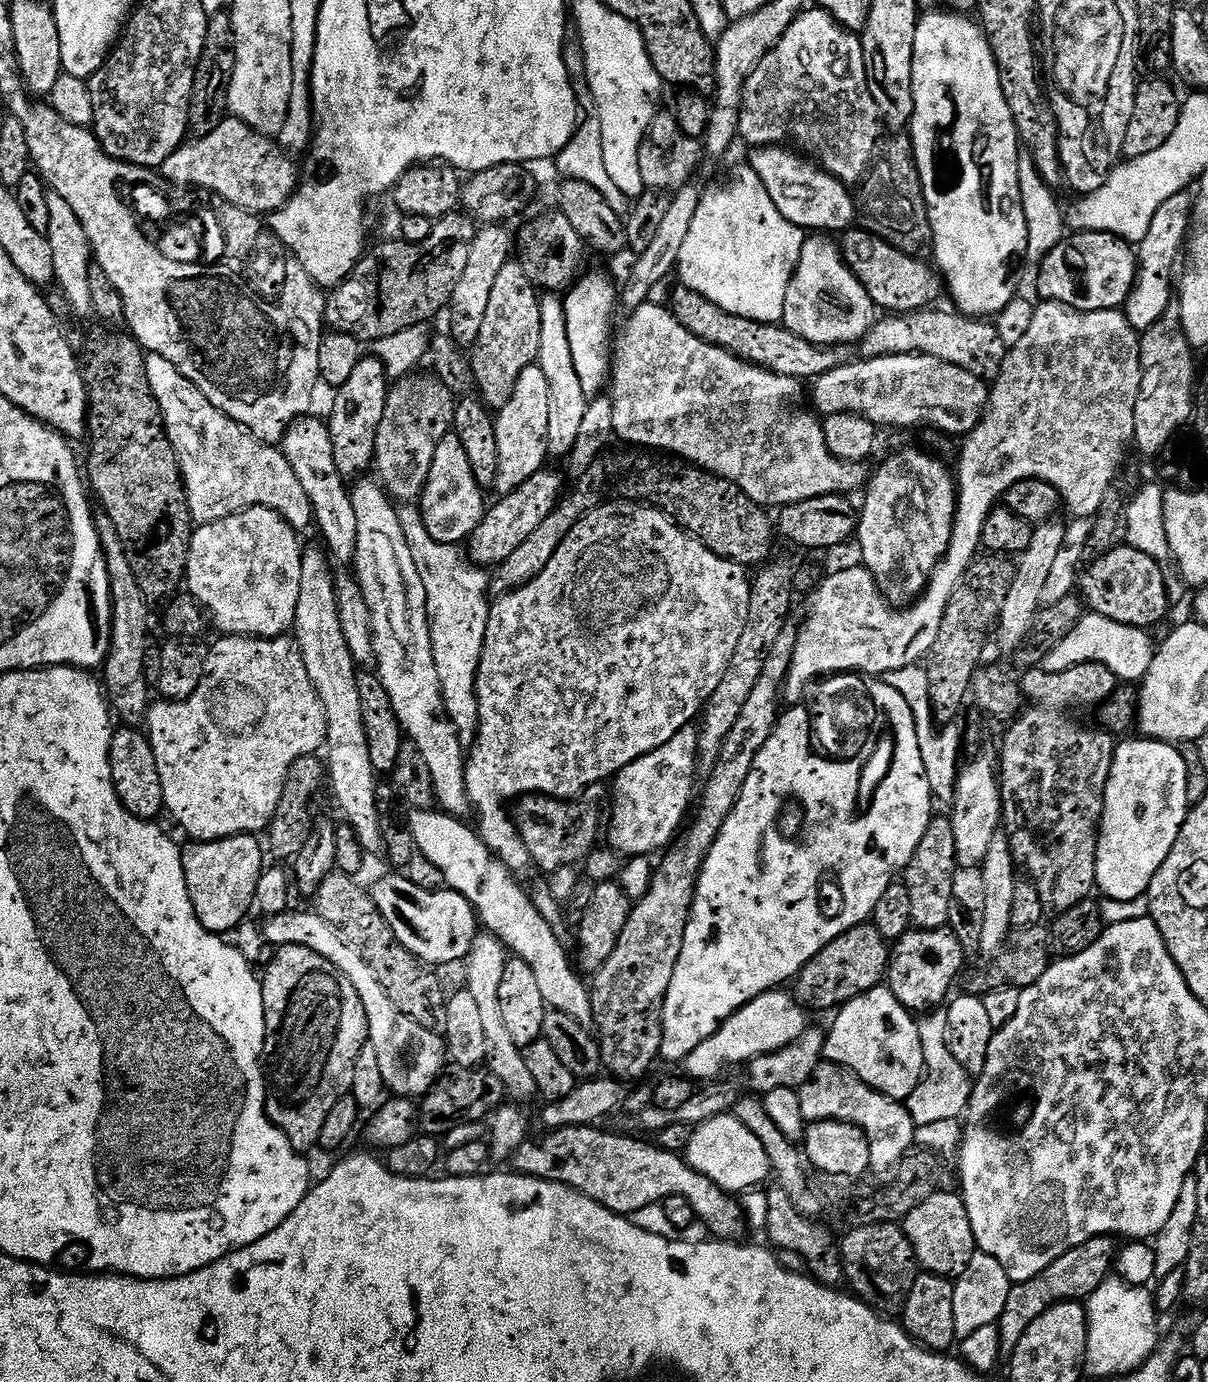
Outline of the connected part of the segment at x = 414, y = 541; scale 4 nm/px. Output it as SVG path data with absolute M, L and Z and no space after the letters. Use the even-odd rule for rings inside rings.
M421 527L407 531L407 542L426 593L432 653L445 715L457 731L473 733L479 719L475 693L476 671L484 648L485 628L491 608L487 573L470 563L457 545L440 544L424 533Z

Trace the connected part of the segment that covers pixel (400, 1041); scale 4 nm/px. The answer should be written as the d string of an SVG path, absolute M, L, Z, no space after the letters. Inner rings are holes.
M289 910L277 916L267 917L263 923L264 936L272 946L285 944L302 946L314 950L314 954L322 954L322 958L326 958L326 962L334 965L341 977L355 988L367 1016L367 1045L375 1054L385 1089L395 1097L412 1098L415 1097L416 1091L423 1093L426 1088L425 1084L422 1084L423 1080L433 1079L432 1064L444 1060L443 1037L437 1031L420 1026L418 1022L401 1015L378 985L370 966L367 966L361 956L344 941L342 934L338 934L338 930L334 930L334 926L330 926L330 922L323 920L314 910L308 912ZM414 1083L416 1084L412 1087Z

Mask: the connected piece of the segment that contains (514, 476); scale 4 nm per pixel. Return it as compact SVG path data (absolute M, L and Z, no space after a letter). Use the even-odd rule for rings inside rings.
M535 362L526 366L517 376L517 384L510 400L499 409L496 421L498 438L498 473L493 487L499 495L508 495L545 467L547 452L547 426L549 425L549 387L546 377Z

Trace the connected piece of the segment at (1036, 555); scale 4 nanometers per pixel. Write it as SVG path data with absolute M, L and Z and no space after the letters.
M1053 518L1037 525L1033 529L1030 545L1017 557L1014 582L1011 583L1006 602L994 626L994 642L996 640L999 648L1008 654L1014 654L1021 647L1025 634L1032 628L1033 619L1041 607L1042 589L1055 563L1055 557L1064 543L1066 526L1063 521L1058 521Z

